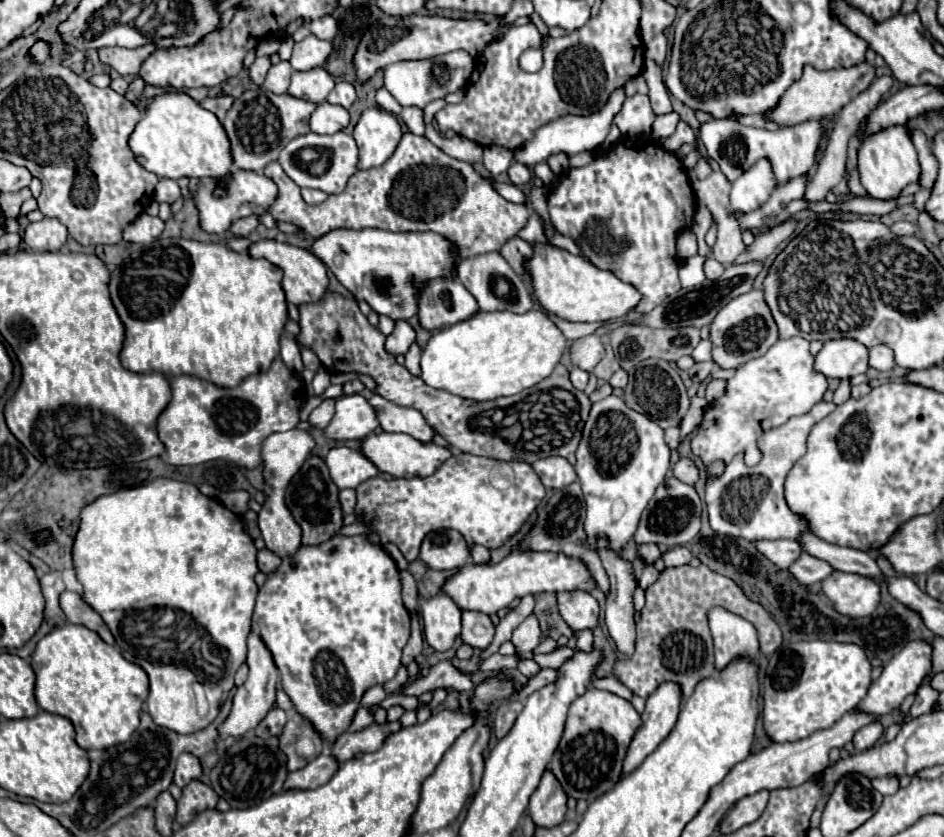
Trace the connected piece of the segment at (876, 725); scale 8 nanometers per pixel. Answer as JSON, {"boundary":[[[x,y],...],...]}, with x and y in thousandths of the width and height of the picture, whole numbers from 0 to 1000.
{"boundary":[[[924,861],[924,864],[915,866],[913,871],[909,871],[909,873],[905,876],[905,883],[903,883],[905,895],[907,895],[907,897],[917,897],[917,895],[922,895],[924,890],[928,890],[928,888],[934,883],[934,878],[936,878],[934,864],[932,864],[932,861]]]}

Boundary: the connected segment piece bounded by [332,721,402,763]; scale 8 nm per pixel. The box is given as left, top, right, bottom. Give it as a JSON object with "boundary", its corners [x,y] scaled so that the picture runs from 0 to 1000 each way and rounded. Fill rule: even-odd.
{"boundary":[[[415,861],[415,864],[394,864],[390,869],[386,869],[383,873],[377,873],[377,876],[362,876],[354,892],[352,892],[352,902],[364,912],[369,907],[373,907],[375,902],[379,900],[394,900],[394,897],[400,897],[407,888],[407,883],[413,878],[413,876],[419,876],[422,871],[426,871],[424,861]]]}

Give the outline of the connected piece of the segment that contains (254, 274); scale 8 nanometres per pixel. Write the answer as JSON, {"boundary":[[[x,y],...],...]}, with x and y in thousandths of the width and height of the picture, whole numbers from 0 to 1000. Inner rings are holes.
{"boundary":[[[167,286],[161,293],[142,293],[138,290],[138,305],[123,319],[117,321],[117,352],[119,362],[133,388],[133,407],[131,417],[127,422],[129,436],[144,446],[174,446],[176,450],[189,450],[189,448],[203,448],[218,453],[231,462],[250,462],[261,450],[282,443],[290,427],[297,422],[297,400],[301,395],[301,386],[305,384],[305,362],[299,345],[299,324],[288,317],[282,309],[269,309],[263,302],[250,302],[242,297],[237,290],[214,290],[206,286]]]}

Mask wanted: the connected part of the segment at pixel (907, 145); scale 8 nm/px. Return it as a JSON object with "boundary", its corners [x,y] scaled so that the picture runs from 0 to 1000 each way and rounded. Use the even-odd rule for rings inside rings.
{"boundary":[[[945,149],[939,154],[932,154],[930,159],[924,159],[913,166],[909,176],[909,209],[915,226],[928,235],[928,238],[945,238],[951,235],[951,231],[966,216],[972,216],[975,211],[975,197],[970,188],[970,178],[964,168],[964,159],[958,149]]]}

